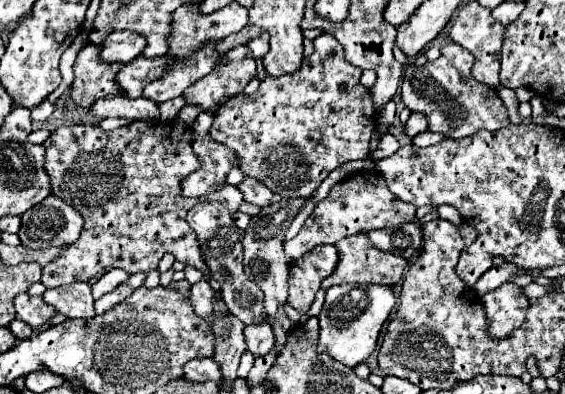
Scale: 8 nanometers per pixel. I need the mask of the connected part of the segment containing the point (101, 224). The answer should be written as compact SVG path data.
M133 121L125 127L121 133L107 133L93 125L73 125L73 127L59 127L51 133L51 137L43 143L47 161L45 169L51 177L51 189L53 195L61 197L63 201L69 201L83 217L85 225L81 229L81 235L75 243L65 245L61 255L45 265L41 269L41 283L51 287L61 287L65 283L73 281L91 281L103 271L109 271L109 267L119 267L129 273L133 271L151 271L157 269L157 263L165 253L173 253L177 261L191 265L199 269L205 277L211 275L207 263L203 261L201 247L197 241L195 231L187 223L187 211L201 201L219 201L224 204L231 213L239 210L241 191L235 185L226 184L223 188L208 196L191 198L181 195L181 181L195 169L199 169L199 159L191 149L193 143L193 127L189 129L185 125L173 123L161 125L159 121Z

